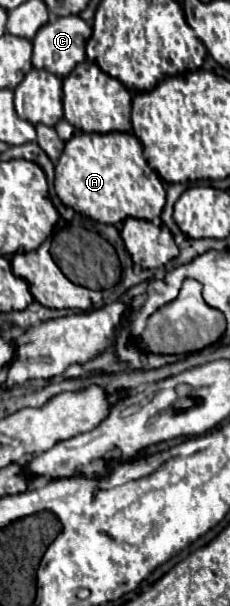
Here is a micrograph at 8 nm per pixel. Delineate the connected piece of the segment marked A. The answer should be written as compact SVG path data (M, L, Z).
M75 133L55 165L55 193L77 213L107 225L119 225L127 217L155 219L165 207L165 187L147 165L141 141L131 133Z

